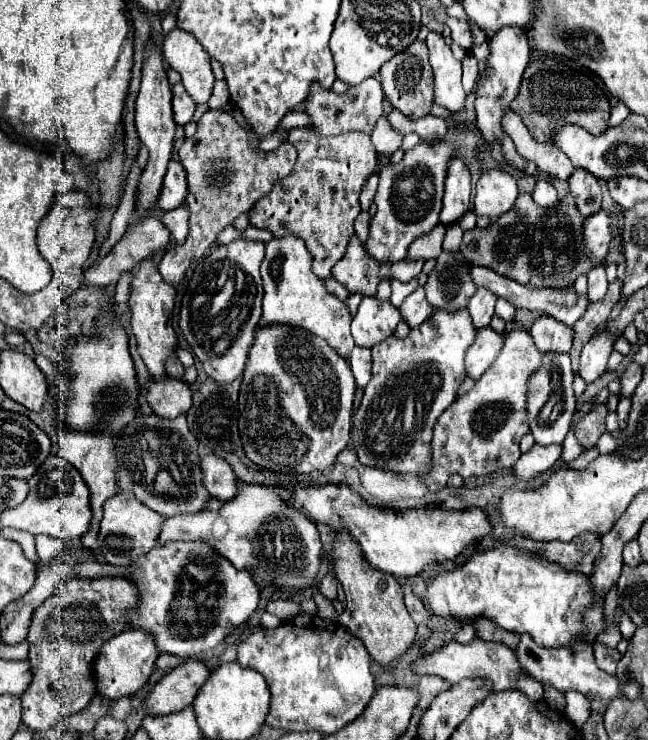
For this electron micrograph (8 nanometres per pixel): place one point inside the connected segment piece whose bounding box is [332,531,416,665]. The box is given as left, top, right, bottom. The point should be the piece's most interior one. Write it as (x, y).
(375, 612)

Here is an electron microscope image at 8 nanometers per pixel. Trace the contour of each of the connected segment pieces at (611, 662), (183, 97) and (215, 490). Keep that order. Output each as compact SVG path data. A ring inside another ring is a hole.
M594 643L592 645L594 647L594 659L596 659L596 663L606 671L606 673L610 673L610 675L614 675L616 673L616 665L618 665L618 661L620 661L620 653L618 653L618 649L612 649L612 647L608 647L608 645L602 645L602 643Z
M182 83L172 85L172 109L174 109L174 121L178 125L186 125L196 109L194 99L188 95L188 91L184 91Z
M206 455L202 457L200 465L204 473L204 487L210 491L212 497L220 501L230 501L238 493L238 479L224 459L216 455Z

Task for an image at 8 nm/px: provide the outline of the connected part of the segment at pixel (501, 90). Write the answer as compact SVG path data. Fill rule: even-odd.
M504 27L488 43L490 43L492 53L488 57L486 69L480 75L478 87L476 87L476 115L478 115L476 125L478 125L484 141L488 141L488 143L498 141L500 143L504 137L502 117L510 109L510 103L518 97L522 73L524 73L524 67L528 65L528 59L530 59L530 45L526 41L526 35L522 35L520 27Z

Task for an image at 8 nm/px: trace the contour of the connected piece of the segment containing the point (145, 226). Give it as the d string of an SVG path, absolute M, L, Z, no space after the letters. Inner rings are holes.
M146 217L140 219L138 223L128 225L126 233L122 235L122 239L110 249L110 253L106 257L102 257L102 261L90 265L84 271L84 285L94 285L94 287L108 287L108 285L116 285L116 281L120 279L122 271L130 271L132 265L140 263L146 257L154 257L156 251L164 249L168 245L168 229L162 225L162 221L158 217Z

